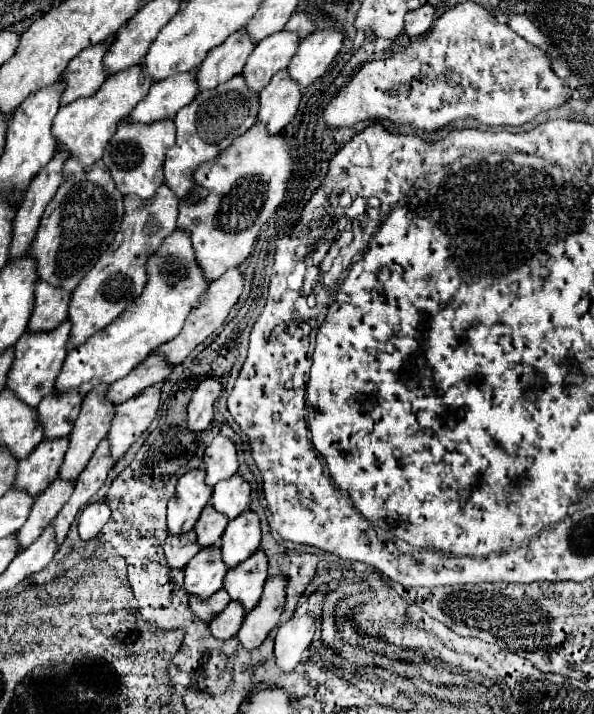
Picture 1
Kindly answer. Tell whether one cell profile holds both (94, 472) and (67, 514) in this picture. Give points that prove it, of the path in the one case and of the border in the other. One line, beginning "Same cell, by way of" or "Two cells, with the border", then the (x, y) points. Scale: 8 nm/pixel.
Same cell, by way of (83, 493)

